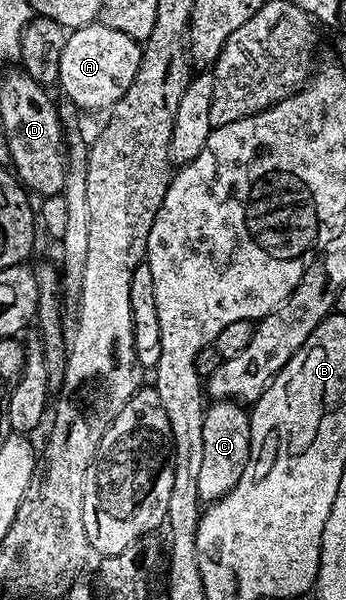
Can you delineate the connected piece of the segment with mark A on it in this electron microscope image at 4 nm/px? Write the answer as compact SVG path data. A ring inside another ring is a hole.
M102 23L72 29L65 39L65 51L61 51L58 88L63 88L64 98L80 111L110 110L133 83L142 54L140 42L125 35L125 31L113 31L113 27Z

